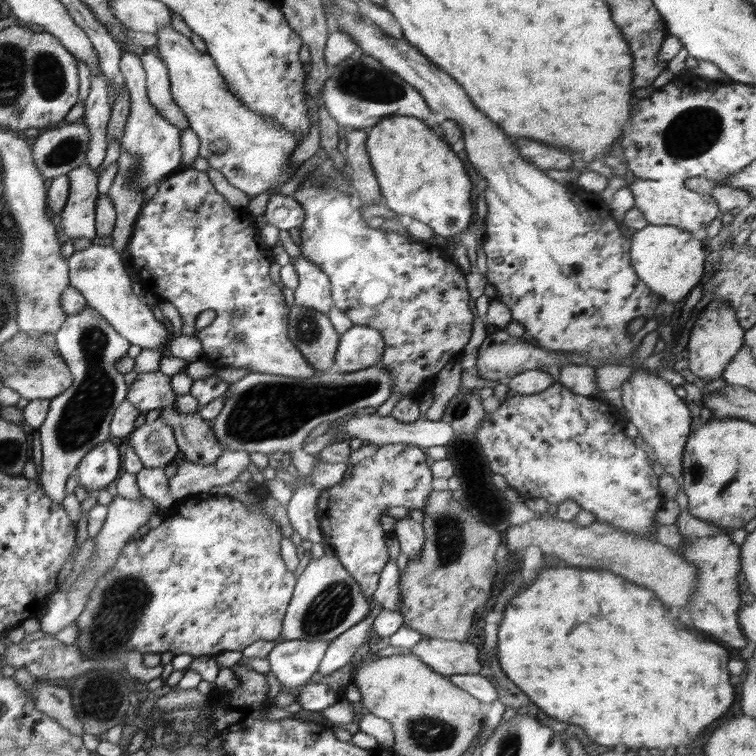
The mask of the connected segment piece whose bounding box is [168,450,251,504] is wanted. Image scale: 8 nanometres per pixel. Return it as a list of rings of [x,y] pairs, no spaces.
[[[226,451],[210,465],[194,464],[191,461],[178,465],[174,477],[169,478],[170,496],[177,504],[190,495],[208,491],[212,486],[231,484],[239,474],[248,470],[249,454],[242,451]]]

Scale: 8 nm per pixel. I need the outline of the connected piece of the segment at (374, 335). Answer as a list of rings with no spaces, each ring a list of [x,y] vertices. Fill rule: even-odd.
[[[354,325],[340,335],[334,357],[336,373],[352,373],[377,365],[385,349],[382,333],[371,326]]]

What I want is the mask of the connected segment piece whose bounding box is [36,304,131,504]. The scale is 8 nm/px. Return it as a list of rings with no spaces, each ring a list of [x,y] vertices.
[[[88,304],[82,311],[69,314],[54,337],[64,362],[70,367],[74,382],[68,391],[51,400],[47,418],[37,429],[40,431],[43,454],[42,473],[36,479],[44,494],[52,502],[61,504],[67,495],[65,486],[68,477],[75,476],[80,462],[93,449],[108,441],[113,415],[125,401],[128,391],[124,374],[114,368],[114,363],[128,354],[131,344]]]

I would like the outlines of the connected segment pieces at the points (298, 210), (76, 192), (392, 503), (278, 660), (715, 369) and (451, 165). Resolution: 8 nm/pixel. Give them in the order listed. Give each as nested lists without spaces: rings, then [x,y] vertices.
[[[280,192],[270,193],[264,216],[267,222],[279,230],[292,230],[304,222],[304,209],[293,195],[283,195]]]
[[[83,164],[68,173],[69,197],[58,216],[68,239],[96,237],[96,172]]]
[[[388,444],[376,450],[369,458],[364,458],[354,466],[349,478],[341,478],[340,482],[320,492],[316,501],[316,517],[325,544],[331,546],[340,564],[356,579],[362,594],[372,599],[382,572],[382,568],[390,561],[386,545],[386,531],[382,529],[382,516],[388,515],[388,508],[403,506],[409,509],[422,509],[428,504],[428,496],[432,494],[431,468],[426,463],[426,454],[413,445]]]
[[[281,640],[268,657],[274,684],[288,688],[305,685],[325,656],[330,641],[306,642],[306,640]]]
[[[718,300],[711,301],[698,315],[687,343],[690,372],[699,379],[710,381],[723,377],[726,364],[744,345],[745,330],[738,324],[734,310]]]
[[[388,116],[369,128],[365,150],[391,210],[424,222],[443,237],[466,231],[472,220],[472,180],[464,160],[430,125],[414,116]]]

